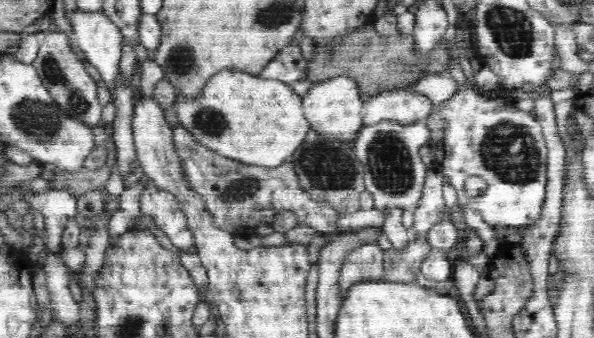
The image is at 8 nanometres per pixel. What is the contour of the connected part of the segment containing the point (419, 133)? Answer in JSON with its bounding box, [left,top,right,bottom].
[354,119,430,211]

